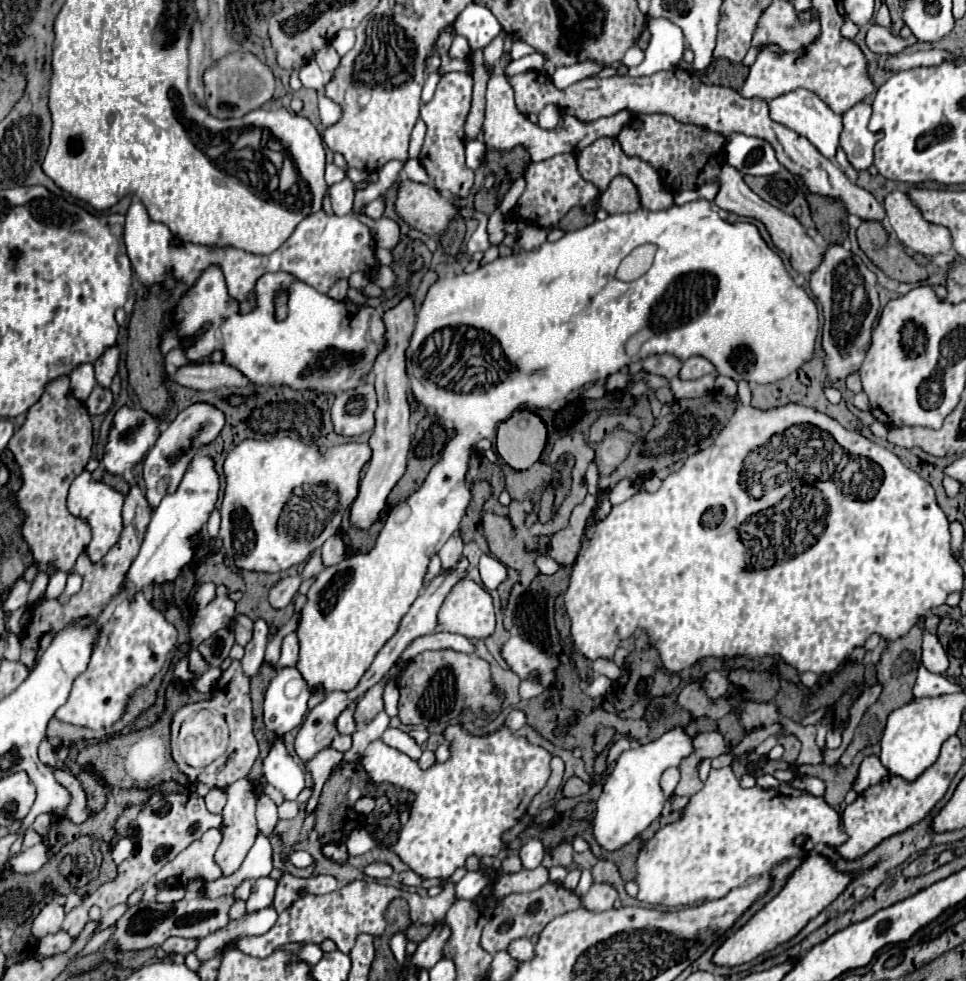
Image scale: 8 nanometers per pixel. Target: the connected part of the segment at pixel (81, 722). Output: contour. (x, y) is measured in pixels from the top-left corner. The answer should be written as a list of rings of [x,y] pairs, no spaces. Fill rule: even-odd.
[[[142,592],[132,598],[118,600],[114,612],[102,626],[88,670],[74,680],[70,698],[62,708],[58,708],[56,718],[92,730],[104,730],[114,724],[122,716],[130,692],[134,692],[140,684],[146,684],[162,668],[168,652],[176,644],[176,638],[176,628],[166,622],[162,612],[152,608]]]

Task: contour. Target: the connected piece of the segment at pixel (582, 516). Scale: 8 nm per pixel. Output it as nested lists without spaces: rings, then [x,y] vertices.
[[[590,462],[588,470],[586,470],[586,486],[588,486],[588,494],[586,494],[584,502],[572,510],[568,526],[550,538],[550,546],[552,546],[550,556],[560,564],[572,564],[576,560],[576,554],[578,554],[580,542],[582,542],[584,524],[596,506],[596,494],[598,494],[596,462]]]

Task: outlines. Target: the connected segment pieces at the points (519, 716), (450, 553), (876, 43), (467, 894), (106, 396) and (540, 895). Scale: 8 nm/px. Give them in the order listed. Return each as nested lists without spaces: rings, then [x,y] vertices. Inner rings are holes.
[[[513,710],[506,718],[504,725],[508,726],[512,731],[521,729],[526,721],[526,715],[521,710]]]
[[[454,532],[454,536],[444,544],[444,548],[438,552],[438,556],[442,558],[442,568],[444,570],[452,570],[454,568],[454,564],[460,560],[460,556],[462,556],[462,548],[464,548],[464,544],[462,544],[462,540],[460,540],[460,534],[458,532]]]
[[[873,24],[866,35],[866,44],[874,54],[898,54],[902,48],[906,48],[914,42],[916,42],[914,36],[904,40],[877,24]]]
[[[466,872],[466,876],[456,884],[456,896],[462,900],[474,900],[488,886],[484,872]]]
[[[96,386],[84,404],[86,404],[90,416],[104,414],[112,406],[112,394],[110,394],[110,390],[106,390],[102,386]]]
[[[548,882],[546,886],[532,890],[532,892],[522,892],[522,894],[510,894],[500,900],[500,906],[492,912],[490,920],[484,926],[484,936],[482,936],[482,948],[490,954],[496,954],[500,950],[506,950],[508,944],[516,938],[530,938],[538,934],[552,918],[558,914],[564,914],[566,910],[582,906],[582,898],[578,898],[574,892],[566,890],[564,886],[556,882]]]

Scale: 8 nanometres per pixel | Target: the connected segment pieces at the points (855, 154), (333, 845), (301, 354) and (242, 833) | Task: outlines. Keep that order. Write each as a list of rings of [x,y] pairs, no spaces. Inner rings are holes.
[[[858,102],[854,108],[844,112],[844,130],[840,136],[840,146],[844,148],[848,160],[856,170],[868,170],[874,160],[874,134],[868,130],[868,120],[872,114],[870,102]]]
[[[326,842],[322,846],[322,856],[336,862],[336,864],[346,864],[348,862],[348,850],[342,842]]]
[[[210,264],[186,290],[186,294],[180,296],[174,308],[174,334],[180,340],[180,346],[184,346],[186,358],[196,364],[208,364],[212,352],[222,350],[222,362],[228,366],[236,366],[254,388],[288,386],[292,390],[316,390],[320,394],[334,394],[356,388],[360,382],[364,382],[374,366],[378,352],[382,352],[382,348],[386,346],[386,326],[380,308],[354,304],[350,300],[334,300],[288,272],[264,274],[256,280],[254,294],[254,310],[242,314],[240,302],[228,294],[228,286],[220,266]],[[280,294],[288,296],[288,316],[284,320],[276,318],[276,298]]]
[[[246,778],[236,780],[234,784],[230,784],[230,786],[226,788],[226,792],[228,792],[228,804],[226,804],[226,808],[222,810],[224,822],[222,822],[222,826],[220,826],[224,838],[222,838],[222,844],[218,846],[216,856],[214,856],[214,860],[216,860],[216,864],[222,868],[224,876],[230,876],[230,874],[234,874],[234,872],[240,868],[240,864],[244,862],[244,858],[246,858],[248,850],[252,848],[252,844],[254,844],[254,840],[256,840],[256,834],[258,834],[256,818],[254,818],[254,806],[256,806],[258,794],[256,794],[256,790],[254,790],[254,792],[252,792],[252,790],[254,790],[254,786],[252,786]]]

